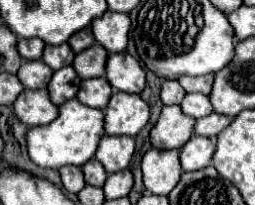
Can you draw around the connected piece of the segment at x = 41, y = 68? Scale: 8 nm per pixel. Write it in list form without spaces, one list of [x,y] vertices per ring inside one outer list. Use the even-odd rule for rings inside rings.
[[[29,60],[19,68],[17,76],[19,76],[19,80],[25,88],[37,90],[37,88],[47,88],[49,86],[53,70],[43,60]]]

